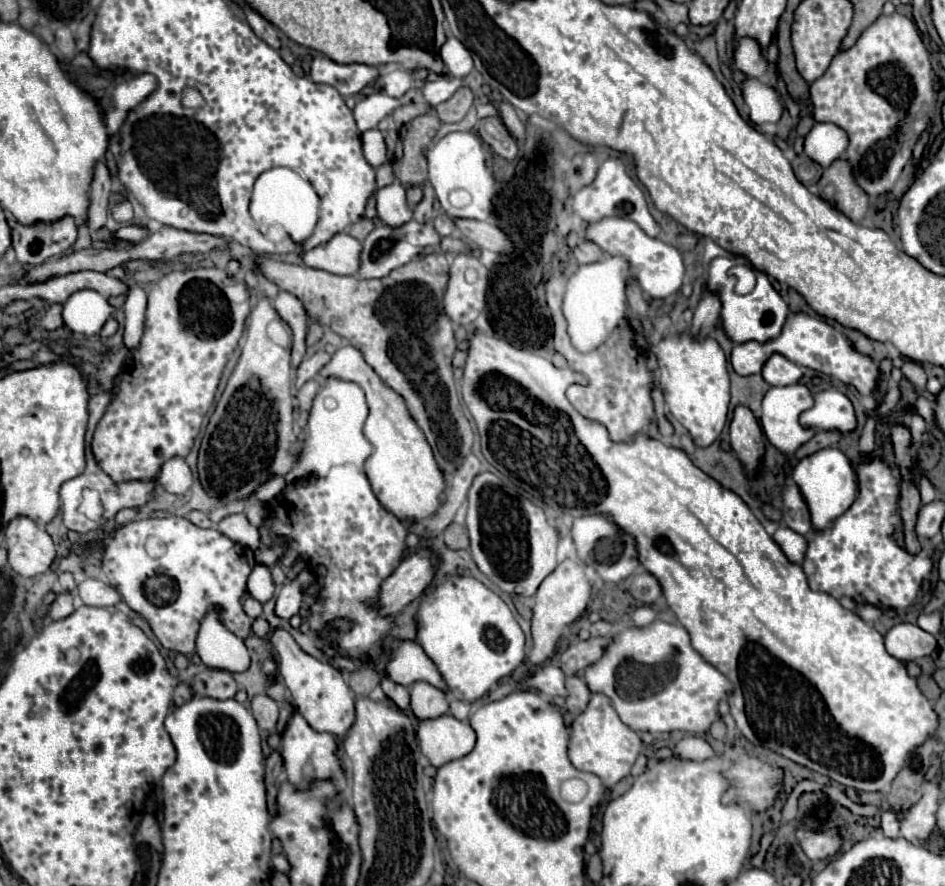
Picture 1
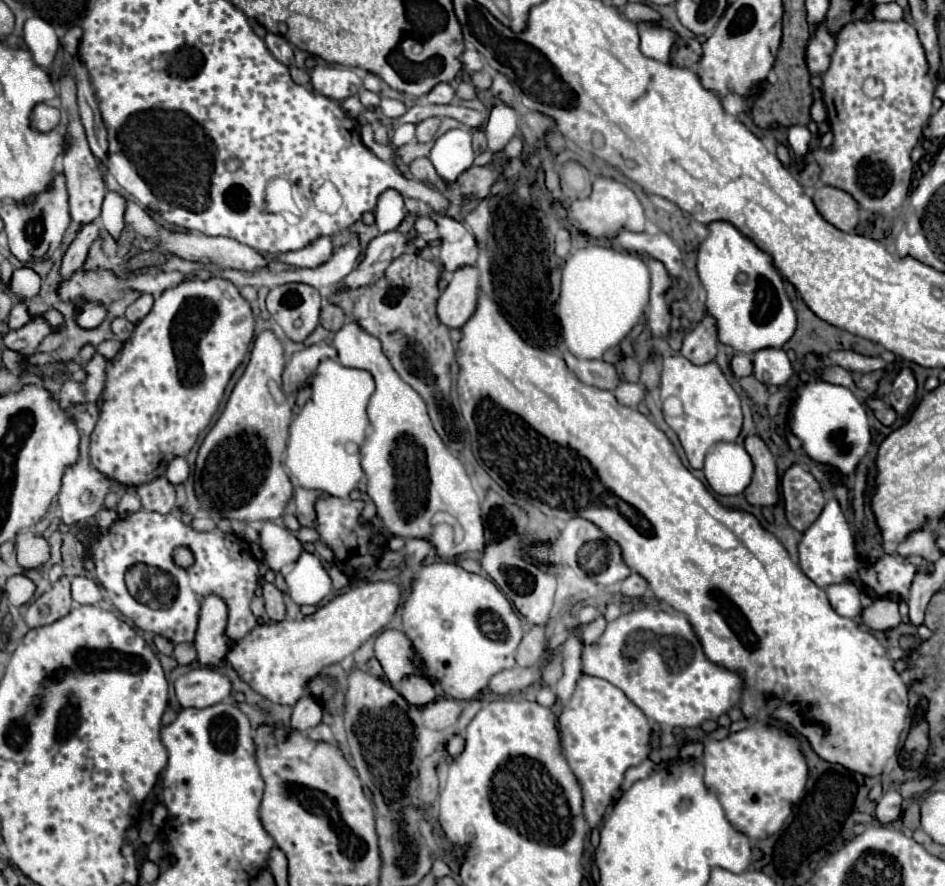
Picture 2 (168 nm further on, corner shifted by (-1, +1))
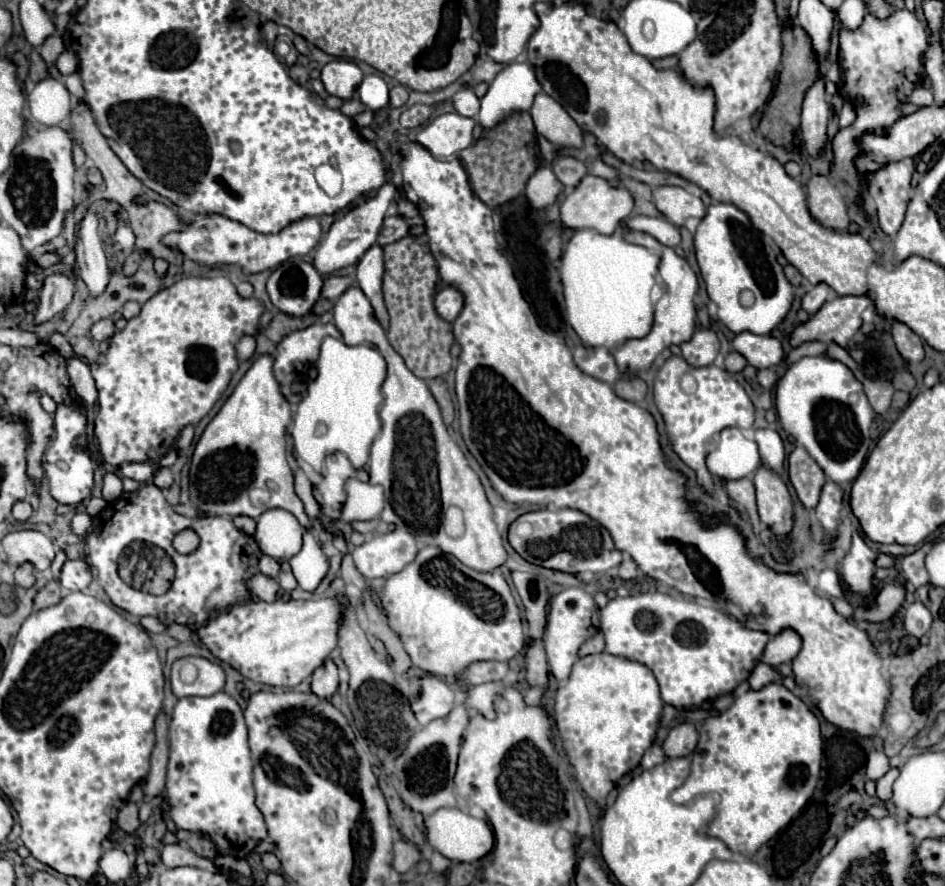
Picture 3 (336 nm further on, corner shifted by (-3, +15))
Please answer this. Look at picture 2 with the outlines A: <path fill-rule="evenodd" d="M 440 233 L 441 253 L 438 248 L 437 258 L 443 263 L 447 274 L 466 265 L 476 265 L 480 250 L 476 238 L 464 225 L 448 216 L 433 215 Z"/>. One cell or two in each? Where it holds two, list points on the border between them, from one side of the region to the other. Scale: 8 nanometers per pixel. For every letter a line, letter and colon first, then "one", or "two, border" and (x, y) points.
A: one

